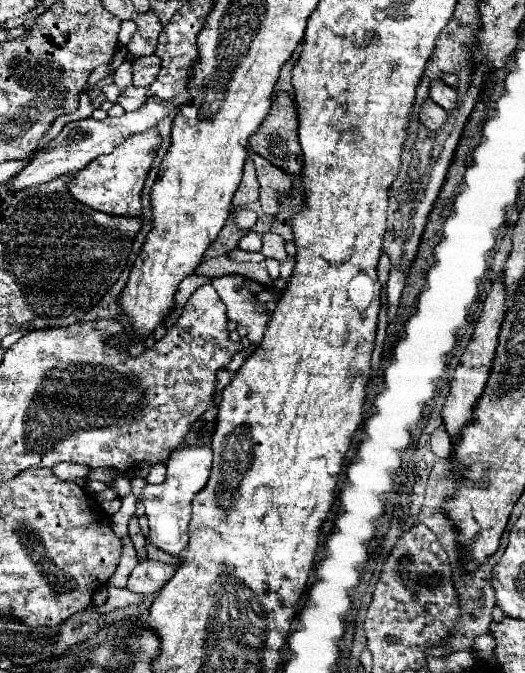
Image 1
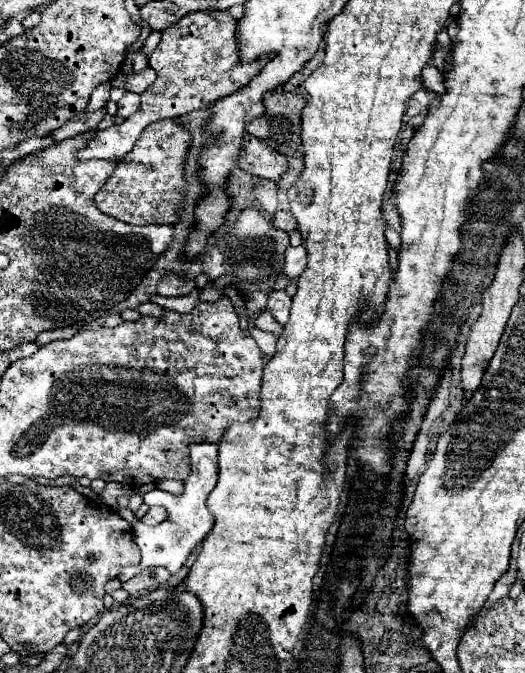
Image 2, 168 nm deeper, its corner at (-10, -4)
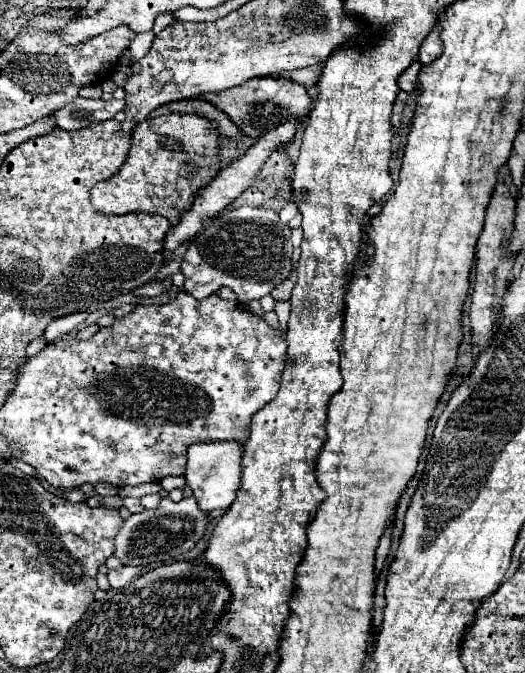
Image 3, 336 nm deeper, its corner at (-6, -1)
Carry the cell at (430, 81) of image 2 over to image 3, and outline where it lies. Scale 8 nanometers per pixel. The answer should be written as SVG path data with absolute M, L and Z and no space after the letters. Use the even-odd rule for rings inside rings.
M414 60L412 62L412 66L398 78L398 84L400 84L400 88L404 90L404 92L414 92L414 88L416 88L416 82L418 82L418 74L420 74L420 70L422 70L422 64L418 62L418 60Z

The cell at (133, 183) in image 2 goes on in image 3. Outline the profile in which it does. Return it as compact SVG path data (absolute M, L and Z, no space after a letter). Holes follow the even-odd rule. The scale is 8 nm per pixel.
M168 114L140 122L132 132L132 148L124 166L108 180L94 184L90 200L100 214L148 212L170 220L172 226L192 208L192 200L218 174L216 124L194 114Z

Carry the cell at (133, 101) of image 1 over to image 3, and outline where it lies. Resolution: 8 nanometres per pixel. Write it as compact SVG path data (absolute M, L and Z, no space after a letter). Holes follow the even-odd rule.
M76 98L74 102L66 104L64 108L56 110L52 116L56 118L58 128L64 130L78 130L88 126L90 122L100 122L100 120L110 120L116 112L126 108L126 100L84 100Z

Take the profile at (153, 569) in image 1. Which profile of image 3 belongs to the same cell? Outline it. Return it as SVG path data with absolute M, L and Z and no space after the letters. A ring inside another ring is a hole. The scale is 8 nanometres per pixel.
M124 566L119 569L110 570L110 572L108 572L108 580L110 580L110 586L112 586L112 588L123 588L127 586L132 579L140 576L142 572L142 567Z

